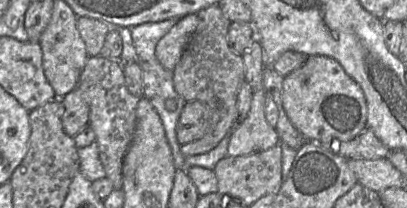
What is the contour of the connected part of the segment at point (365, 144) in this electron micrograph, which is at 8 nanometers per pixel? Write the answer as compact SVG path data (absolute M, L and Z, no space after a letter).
M365 128L351 140L340 142L337 139L333 139L320 145L330 152L347 159L374 160L386 158L390 153L390 150L369 128Z

